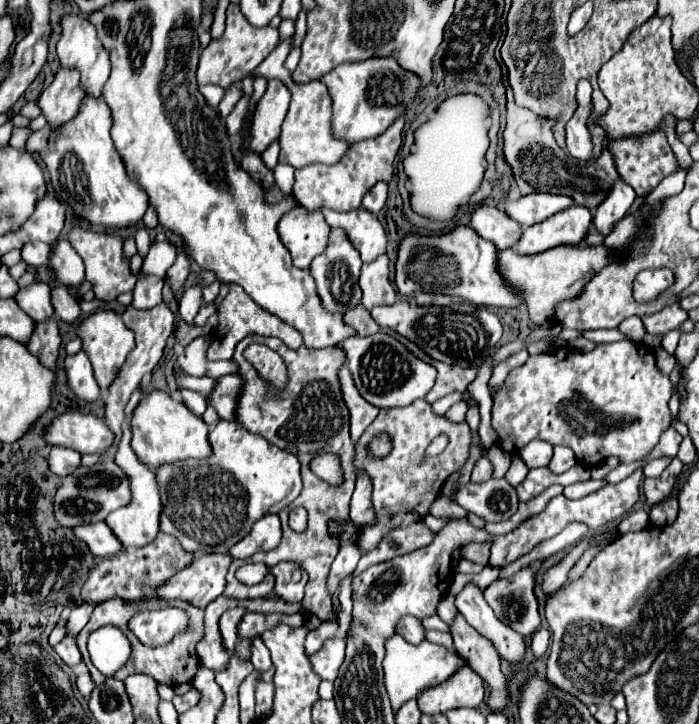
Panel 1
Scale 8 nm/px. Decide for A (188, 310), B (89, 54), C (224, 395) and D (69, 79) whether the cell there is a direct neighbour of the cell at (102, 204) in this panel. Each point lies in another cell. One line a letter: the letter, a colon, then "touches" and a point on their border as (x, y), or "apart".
A: apart
B: touches (92, 96)
C: apart
D: touches (69, 122)

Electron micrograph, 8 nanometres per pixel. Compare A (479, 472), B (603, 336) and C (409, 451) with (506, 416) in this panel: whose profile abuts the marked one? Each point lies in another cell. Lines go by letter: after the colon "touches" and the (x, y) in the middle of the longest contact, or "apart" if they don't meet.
A: apart
B: touches (612, 342)
C: apart

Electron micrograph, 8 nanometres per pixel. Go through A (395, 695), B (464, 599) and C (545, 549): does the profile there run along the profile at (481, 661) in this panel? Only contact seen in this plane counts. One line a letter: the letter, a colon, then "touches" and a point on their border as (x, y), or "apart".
A: touches (459, 656)
B: touches (480, 635)
C: apart

